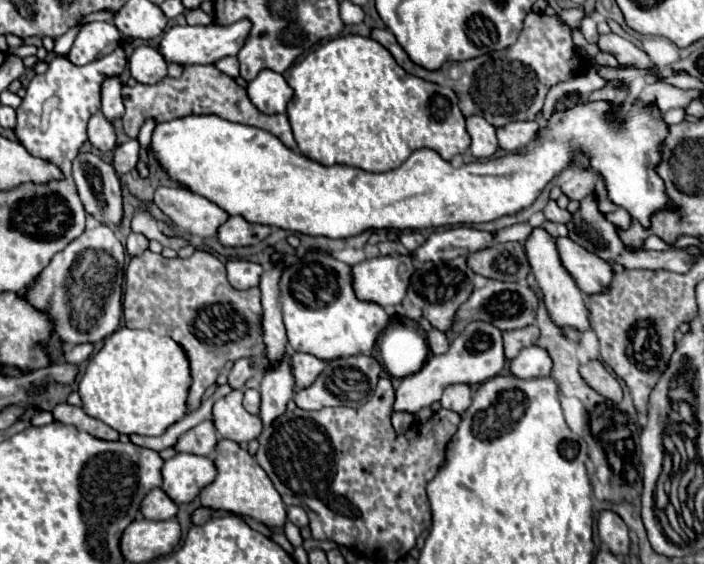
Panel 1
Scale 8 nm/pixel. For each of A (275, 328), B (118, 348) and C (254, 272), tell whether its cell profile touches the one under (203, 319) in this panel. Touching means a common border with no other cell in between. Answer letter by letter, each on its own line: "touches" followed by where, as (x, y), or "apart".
A: touches (262, 320)
B: touches (183, 350)
C: touches (231, 284)

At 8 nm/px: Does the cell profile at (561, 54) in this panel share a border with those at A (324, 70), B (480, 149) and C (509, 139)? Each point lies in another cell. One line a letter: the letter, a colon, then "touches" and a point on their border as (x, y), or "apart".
A: touches (418, 76)
B: touches (483, 118)
C: touches (515, 120)

